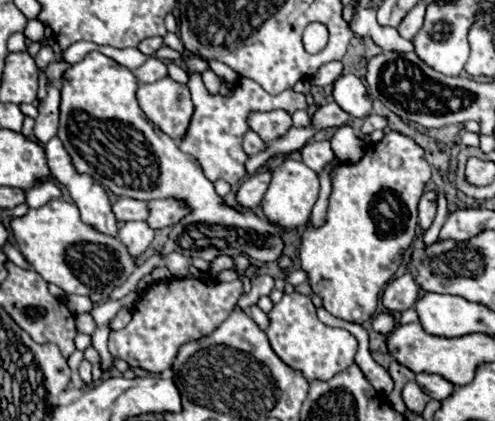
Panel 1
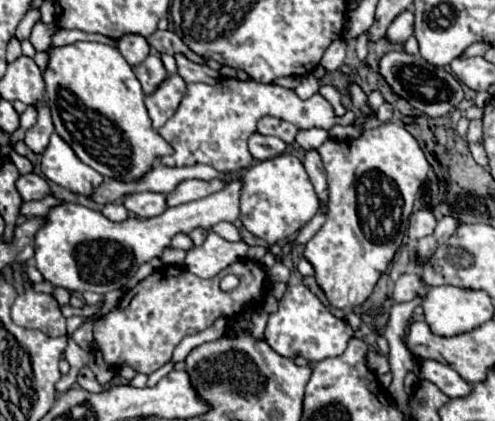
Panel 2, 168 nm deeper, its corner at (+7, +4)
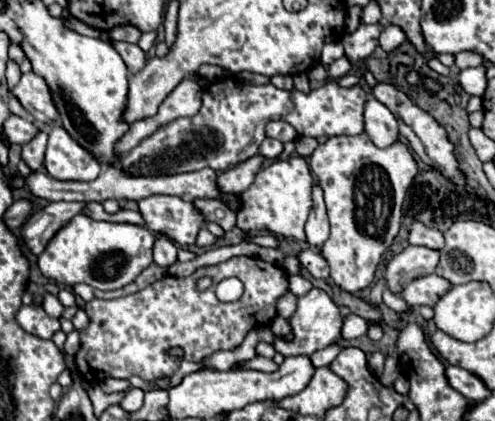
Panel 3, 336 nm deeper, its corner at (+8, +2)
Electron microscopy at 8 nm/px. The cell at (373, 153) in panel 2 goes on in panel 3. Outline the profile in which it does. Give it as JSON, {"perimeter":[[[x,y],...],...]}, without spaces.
{"perimeter":[[[360,133],[354,137],[348,135],[330,137],[324,145],[318,145],[310,157],[310,169],[324,189],[324,201],[330,217],[330,237],[322,245],[320,255],[330,265],[330,281],[338,285],[342,291],[354,295],[374,281],[374,273],[382,259],[382,253],[388,251],[388,247],[392,245],[400,231],[402,203],[408,187],[412,185],[418,173],[418,163],[412,157],[406,143],[396,141],[390,147],[380,149],[368,139],[366,133]]]}

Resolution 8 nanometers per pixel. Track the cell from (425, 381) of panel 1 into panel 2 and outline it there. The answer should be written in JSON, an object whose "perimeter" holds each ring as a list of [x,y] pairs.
{"perimeter":[[[425,359],[419,361],[415,365],[415,375],[419,379],[427,379],[431,383],[435,383],[447,397],[455,399],[455,397],[465,397],[469,395],[469,391],[473,389],[471,383],[467,383],[457,371],[453,371],[449,365],[433,361],[433,359]]]}

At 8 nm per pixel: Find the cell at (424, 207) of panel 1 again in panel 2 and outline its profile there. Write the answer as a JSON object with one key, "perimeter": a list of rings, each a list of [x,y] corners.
{"perimeter":[[[421,209],[421,211],[415,211],[411,215],[411,223],[409,223],[409,239],[417,241],[417,239],[423,239],[425,235],[431,235],[433,233],[433,227],[437,225],[437,219],[433,217],[431,211],[427,209]]]}

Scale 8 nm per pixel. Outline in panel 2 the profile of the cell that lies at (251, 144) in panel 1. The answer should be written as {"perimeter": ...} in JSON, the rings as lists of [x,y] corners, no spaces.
{"perimeter":[[[253,133],[249,137],[249,151],[253,155],[253,159],[257,161],[265,161],[265,159],[271,159],[271,157],[277,157],[285,151],[285,143],[277,137],[265,137],[261,133]]]}

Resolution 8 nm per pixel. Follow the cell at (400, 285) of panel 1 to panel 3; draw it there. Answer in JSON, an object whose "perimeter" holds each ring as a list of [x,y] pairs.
{"perimeter":[[[424,275],[414,279],[412,283],[408,283],[400,297],[410,305],[410,307],[420,307],[420,305],[436,305],[436,301],[446,293],[446,289],[450,287],[448,281],[444,281],[438,275]]]}

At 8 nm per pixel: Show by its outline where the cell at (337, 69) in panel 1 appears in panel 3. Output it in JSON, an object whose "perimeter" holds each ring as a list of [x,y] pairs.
{"perimeter":[[[328,43],[328,45],[324,45],[324,49],[322,49],[320,61],[322,61],[324,65],[330,65],[330,63],[334,63],[336,59],[340,59],[342,55],[344,55],[342,43]]]}

